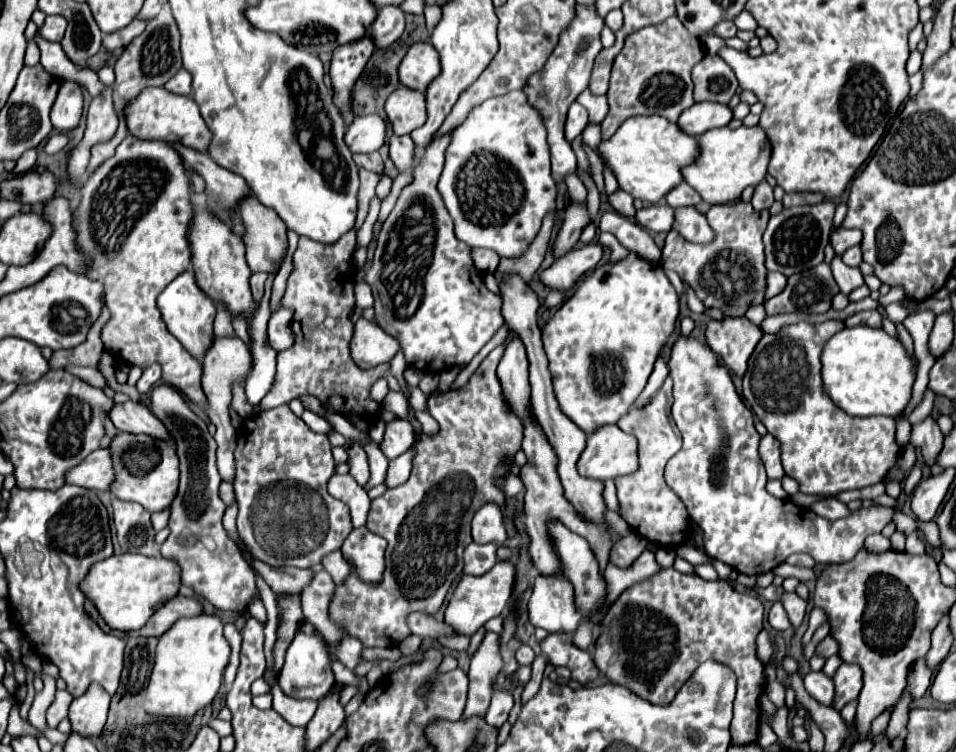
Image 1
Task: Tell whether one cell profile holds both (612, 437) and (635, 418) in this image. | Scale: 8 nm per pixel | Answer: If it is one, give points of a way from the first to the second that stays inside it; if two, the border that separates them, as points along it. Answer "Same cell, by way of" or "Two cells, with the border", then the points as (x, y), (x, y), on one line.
Two cells, with the border (614, 480), (616, 477), (628, 476), (630, 473), (635, 473), (638, 470), (638, 444), (636, 438), (622, 431), (616, 424)

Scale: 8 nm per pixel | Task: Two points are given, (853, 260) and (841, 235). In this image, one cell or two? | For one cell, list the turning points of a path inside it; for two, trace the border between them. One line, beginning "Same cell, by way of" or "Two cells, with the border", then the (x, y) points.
Two cells, with the border (841, 256), (846, 252), (846, 249), (849, 249), (850, 247), (855, 247), (856, 245), (860, 244)

